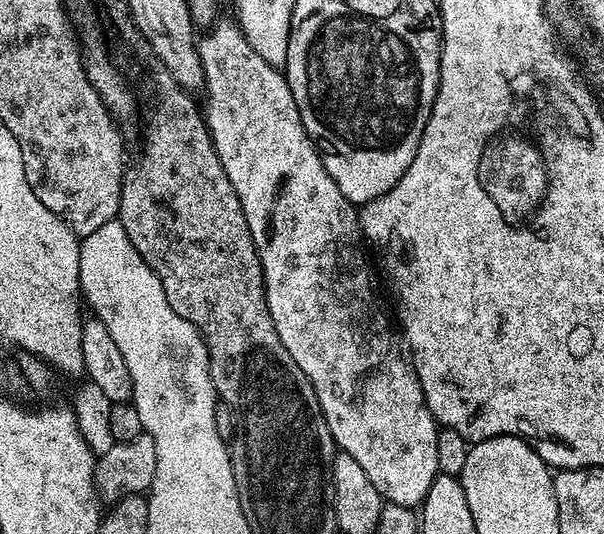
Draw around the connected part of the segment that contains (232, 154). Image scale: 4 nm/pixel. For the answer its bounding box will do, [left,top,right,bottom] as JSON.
[197,21,440,509]

